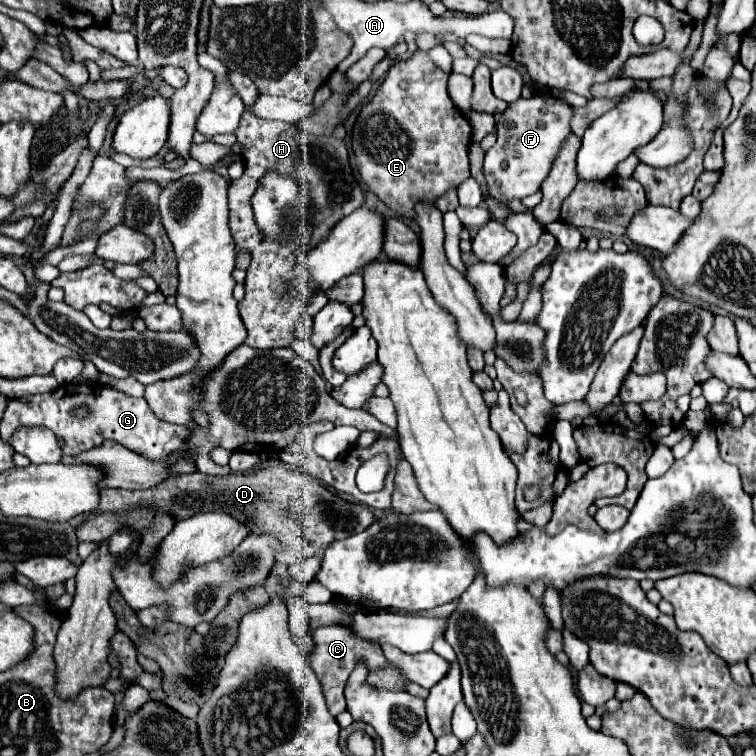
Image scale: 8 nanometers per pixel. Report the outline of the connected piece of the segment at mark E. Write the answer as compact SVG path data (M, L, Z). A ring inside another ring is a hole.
M416 50L412 58L396 62L388 70L374 98L362 106L352 128L352 150L362 182L378 196L380 202L406 220L414 220L414 208L418 202L432 204L448 188L456 188L470 176L468 148L472 144L472 126L448 96L448 76L450 74L444 74L432 60L428 60L426 52ZM402 80L408 82L406 88L400 88Z

